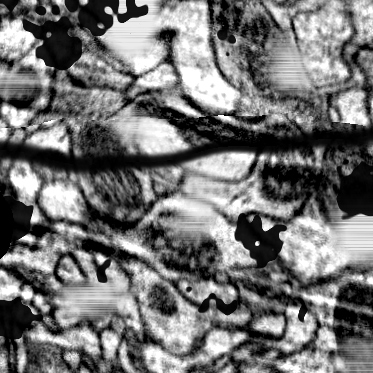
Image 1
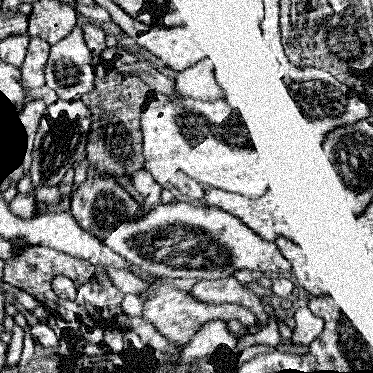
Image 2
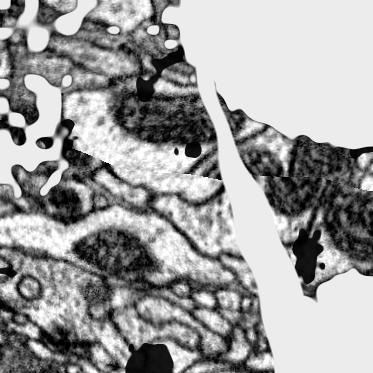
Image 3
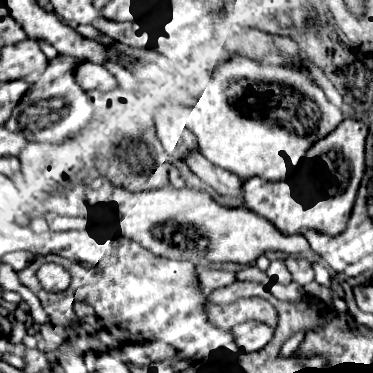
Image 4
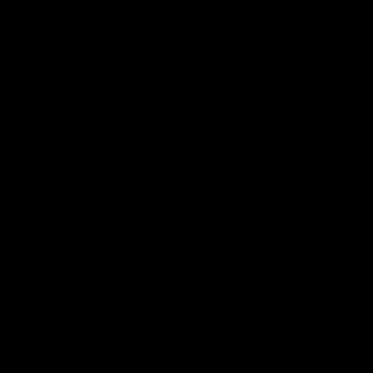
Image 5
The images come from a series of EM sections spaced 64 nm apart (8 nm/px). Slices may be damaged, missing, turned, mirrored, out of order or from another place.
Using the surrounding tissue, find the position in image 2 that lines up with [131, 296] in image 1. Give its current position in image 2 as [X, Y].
[130, 300]

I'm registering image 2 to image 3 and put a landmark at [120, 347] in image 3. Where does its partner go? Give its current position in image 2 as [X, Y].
[159, 336]

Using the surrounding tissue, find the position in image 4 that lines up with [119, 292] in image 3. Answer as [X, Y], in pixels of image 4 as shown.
[196, 281]

